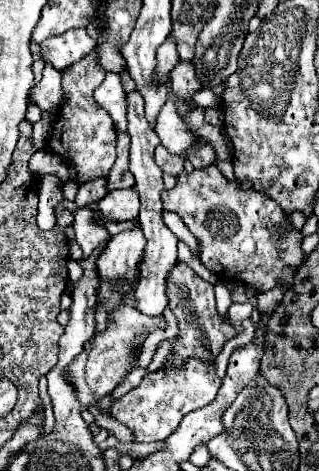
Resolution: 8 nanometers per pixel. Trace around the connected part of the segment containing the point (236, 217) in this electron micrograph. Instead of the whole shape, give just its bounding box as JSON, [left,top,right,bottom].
[163,164,303,292]

